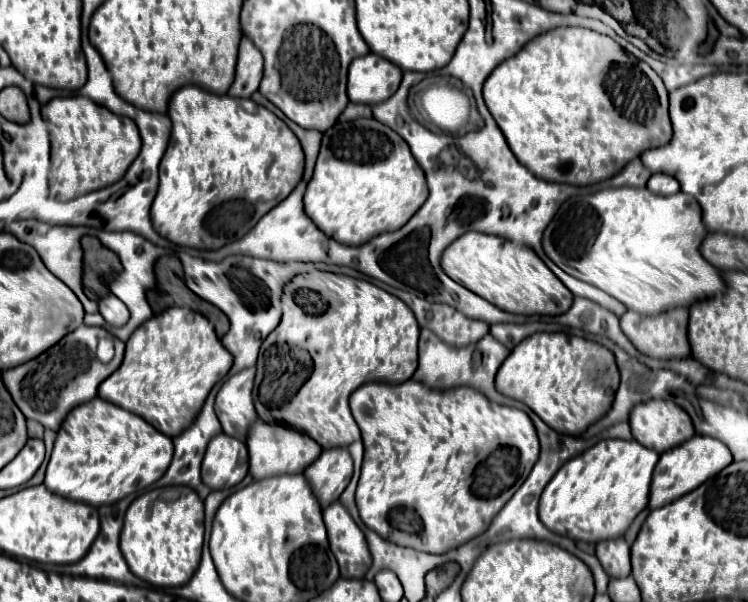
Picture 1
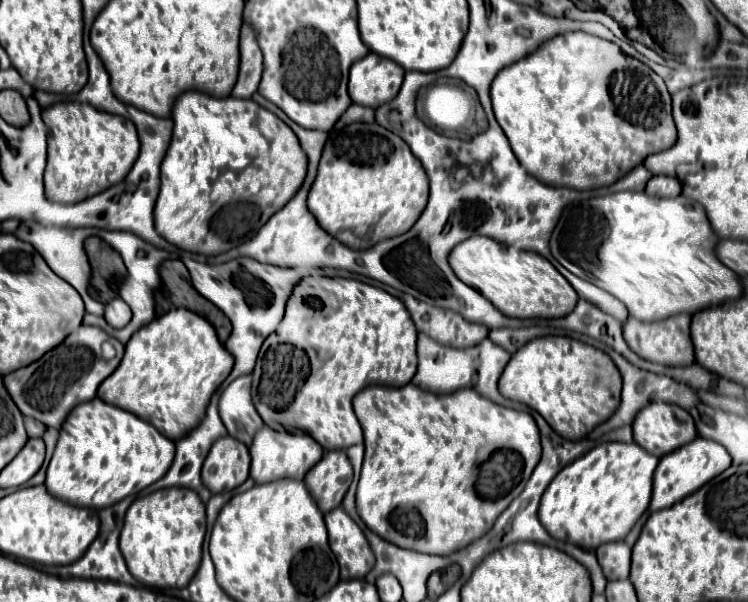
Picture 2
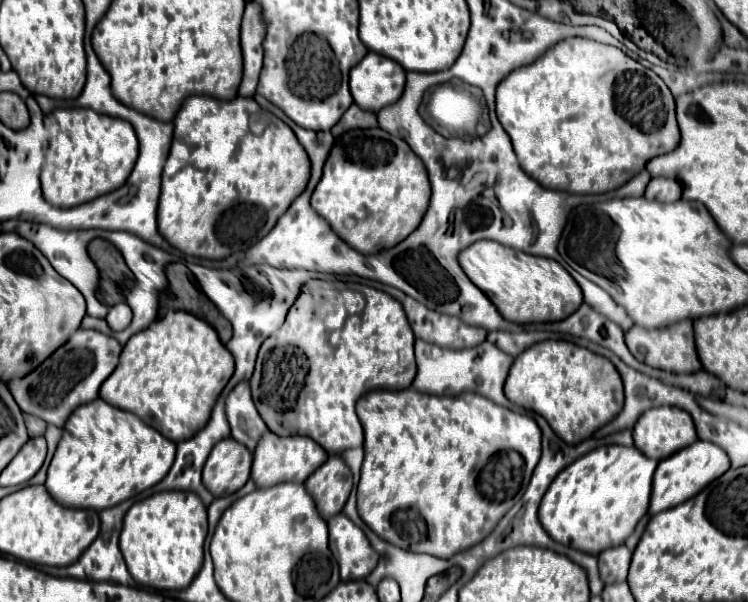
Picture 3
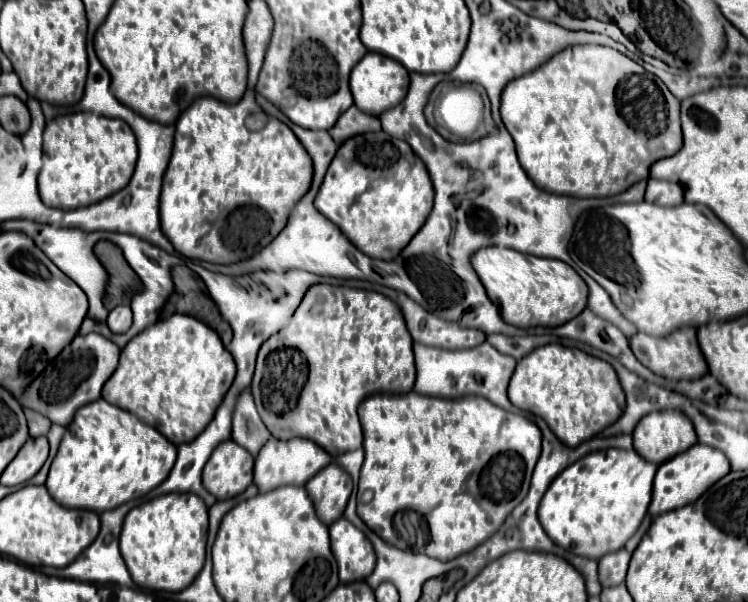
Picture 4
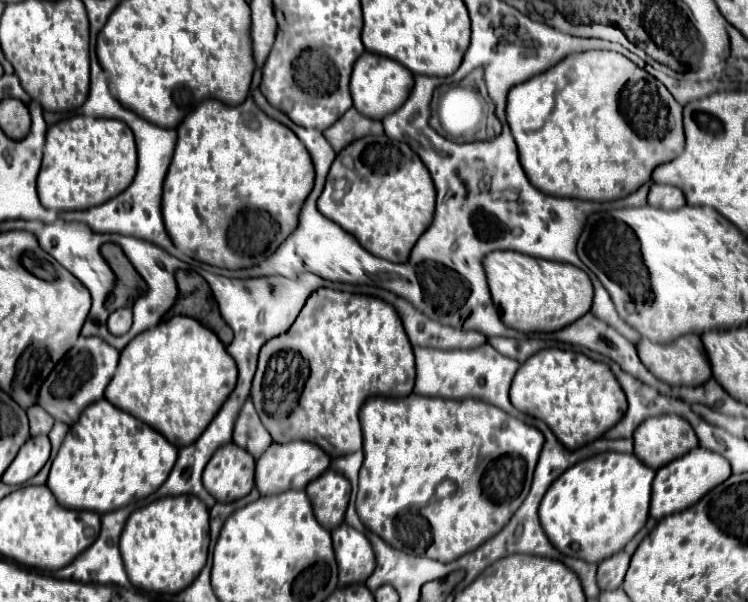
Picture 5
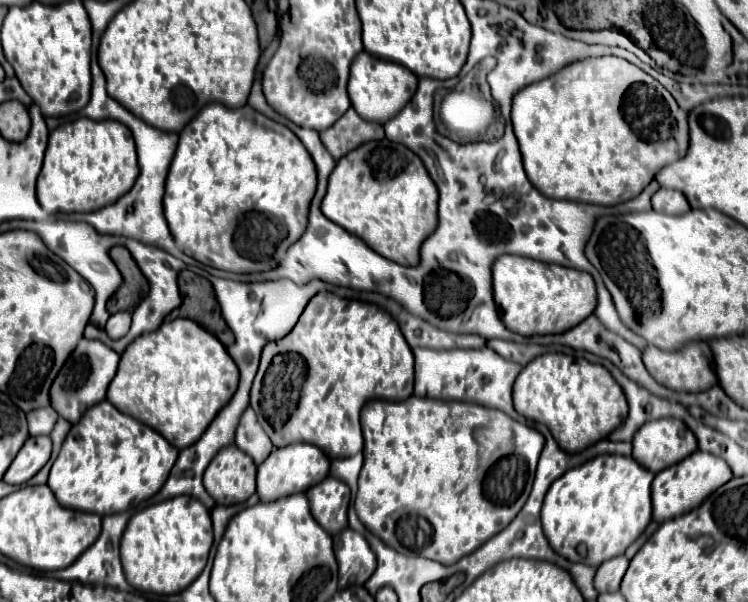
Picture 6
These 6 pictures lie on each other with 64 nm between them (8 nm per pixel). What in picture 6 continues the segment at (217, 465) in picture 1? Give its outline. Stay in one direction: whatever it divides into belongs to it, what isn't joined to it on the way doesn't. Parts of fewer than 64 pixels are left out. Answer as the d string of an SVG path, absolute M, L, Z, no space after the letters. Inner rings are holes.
M230 444L214 456L204 472L204 488L216 504L238 504L256 492L256 464L238 446Z

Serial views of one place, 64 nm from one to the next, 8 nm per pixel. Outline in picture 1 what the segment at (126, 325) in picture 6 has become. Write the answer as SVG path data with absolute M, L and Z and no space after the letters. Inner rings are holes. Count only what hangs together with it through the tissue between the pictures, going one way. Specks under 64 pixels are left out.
M108 294L108 296L98 300L98 310L104 316L104 320L108 324L112 324L112 326L124 326L128 322L128 318L130 318L130 312L124 306L124 302L118 300L112 294Z

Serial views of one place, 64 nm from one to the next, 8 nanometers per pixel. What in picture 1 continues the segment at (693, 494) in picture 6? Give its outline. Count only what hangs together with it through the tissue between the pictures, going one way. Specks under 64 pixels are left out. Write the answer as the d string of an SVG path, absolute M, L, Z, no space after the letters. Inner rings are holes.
M696 434L690 440L682 442L680 446L674 446L662 452L654 468L654 478L650 486L650 508L652 510L660 508L684 496L688 490L694 490L696 486L700 486L700 482L706 482L708 478L712 478L712 474L718 474L724 466L728 466L728 462L732 462L732 452L728 450L728 446L712 436L702 436L702 434Z

